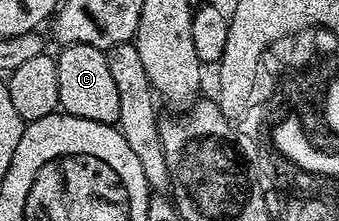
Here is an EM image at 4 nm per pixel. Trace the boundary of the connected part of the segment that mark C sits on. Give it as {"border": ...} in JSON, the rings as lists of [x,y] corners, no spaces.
{"border":[[[69,44],[60,52],[55,61],[59,108],[68,116],[114,125],[119,119],[121,98],[117,98],[117,82],[109,71],[106,51],[97,46]]]}

